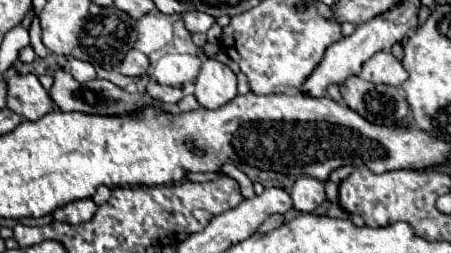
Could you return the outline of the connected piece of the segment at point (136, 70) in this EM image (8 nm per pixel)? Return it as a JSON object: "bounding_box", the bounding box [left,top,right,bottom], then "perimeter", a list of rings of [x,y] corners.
{"bounding_box":[121,48,149,78],"perimeter":[[[135,48],[131,52],[127,52],[127,56],[121,62],[121,74],[131,76],[131,78],[143,76],[147,72],[147,68],[149,68],[149,58]]]}

